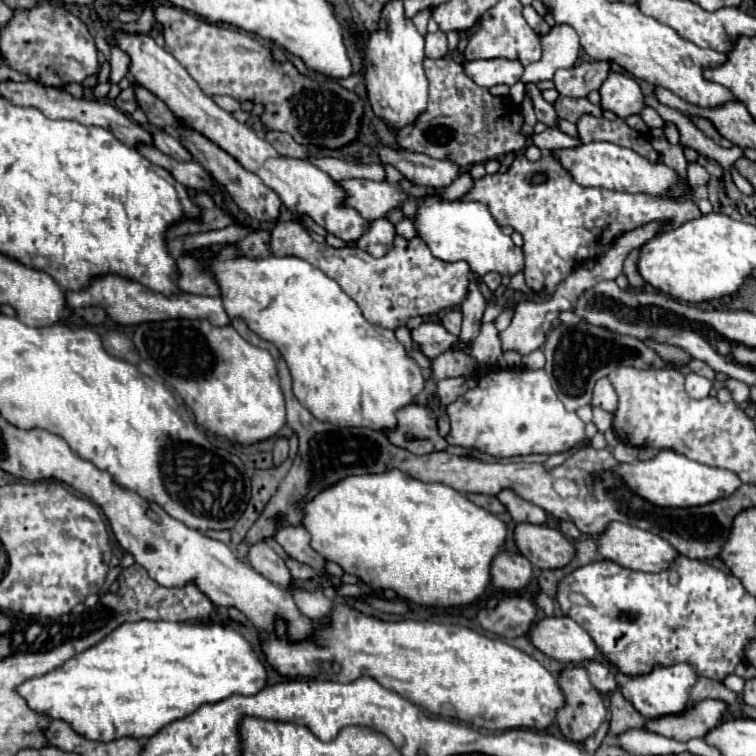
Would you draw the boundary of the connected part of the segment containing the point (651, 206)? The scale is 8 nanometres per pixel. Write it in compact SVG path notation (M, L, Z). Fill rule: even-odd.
M543 152L537 162L527 160L525 154L517 154L505 174L485 174L481 180L475 180L465 200L485 202L499 226L509 224L523 236L525 282L531 290L545 290L545 294L553 294L555 286L575 266L583 264L587 256L601 256L623 232L653 220L673 220L669 228L675 228L701 216L695 202L673 202L671 198L651 194L579 186L549 152ZM533 172L547 172L547 184L531 184L529 178Z

